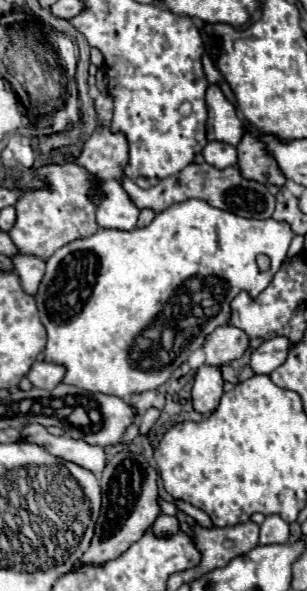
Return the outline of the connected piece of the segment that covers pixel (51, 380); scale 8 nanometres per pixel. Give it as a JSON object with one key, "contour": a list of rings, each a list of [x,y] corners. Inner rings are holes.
{"contour":[[[40,360],[28,372],[28,380],[32,382],[32,386],[44,388],[44,390],[52,390],[56,384],[60,384],[62,376],[64,376],[64,366],[48,364]]]}

